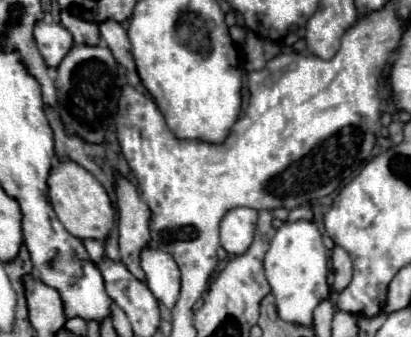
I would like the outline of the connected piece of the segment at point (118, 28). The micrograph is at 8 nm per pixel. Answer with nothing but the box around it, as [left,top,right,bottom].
[99,20,135,70]

